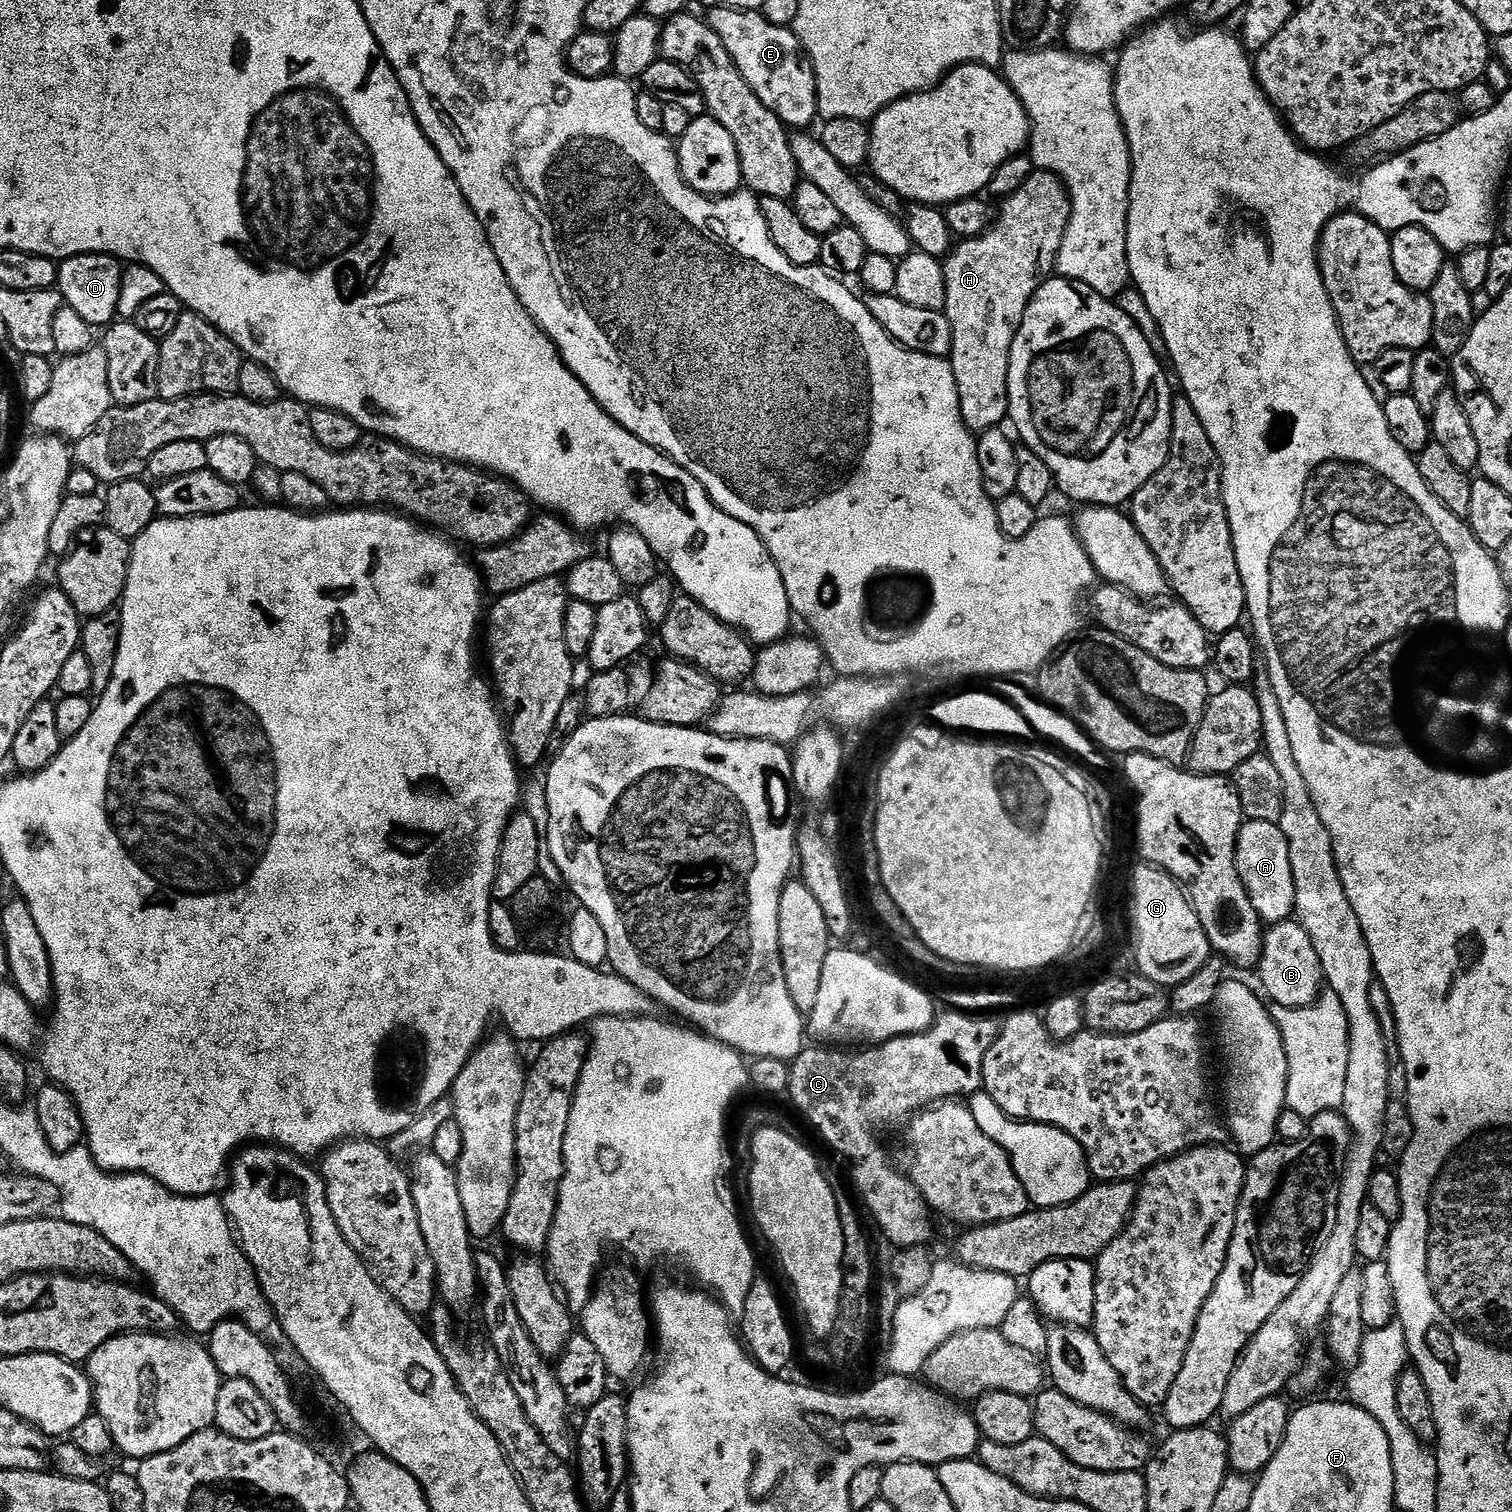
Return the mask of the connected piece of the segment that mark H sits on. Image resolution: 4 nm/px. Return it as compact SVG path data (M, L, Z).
M1033 171L1031 178L1022 186L1022 190L1015 192L1013 196L1007 197L1003 201L1004 209L999 209L998 215L993 219L992 226L983 232L980 236L975 236L969 240L961 239L953 247L943 261L944 277L946 278L946 302L942 309L944 316L950 322L950 330L954 330L954 346L950 363L954 370L954 382L958 386L958 398L960 399L960 409L962 410L962 422L973 434L988 432L991 428L1001 427L1009 419L1008 415L1008 371L1010 370L1010 350L1014 346L1014 338L1024 321L1026 310L1034 298L1037 290L1050 279L1056 272L1056 259L1058 250L1062 246L1062 238L1066 234L1066 226L1070 222L1072 213L1072 200L1068 196L1068 190L1064 183L1059 180L1052 172Z

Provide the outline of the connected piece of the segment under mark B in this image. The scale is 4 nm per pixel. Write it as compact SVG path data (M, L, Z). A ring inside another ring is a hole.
M1292 918L1273 924L1265 931L1258 971L1262 992L1264 987L1263 995L1278 1008L1310 1006L1319 998L1326 984L1322 962L1318 950L1314 950L1310 934L1306 934L1304 927Z

